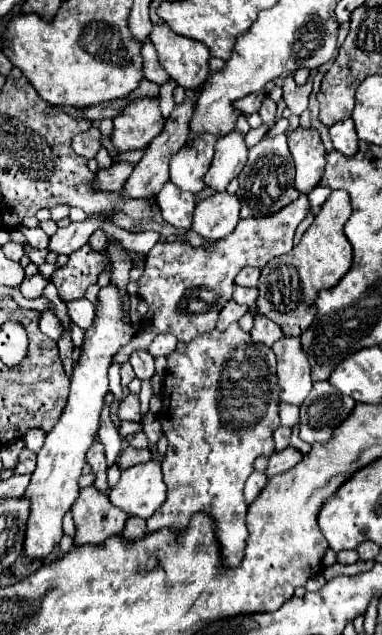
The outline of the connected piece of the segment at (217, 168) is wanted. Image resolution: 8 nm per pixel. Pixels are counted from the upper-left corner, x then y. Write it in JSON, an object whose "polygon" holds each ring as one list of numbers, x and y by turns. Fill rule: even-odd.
{"polygon":[[232,131,216,141,214,161,206,173,206,185,216,191,226,191,228,183,238,177,246,165,248,147,240,131]]}

